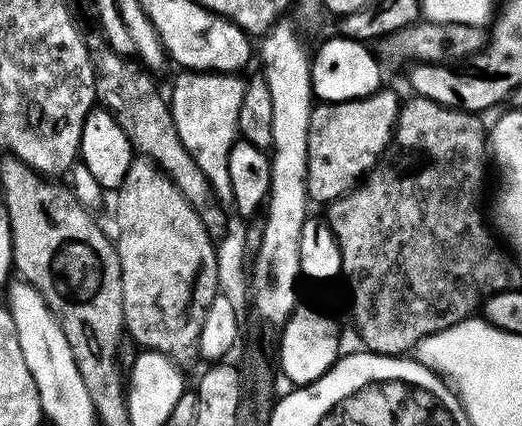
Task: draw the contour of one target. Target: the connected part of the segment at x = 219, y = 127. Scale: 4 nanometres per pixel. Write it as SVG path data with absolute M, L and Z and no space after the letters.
M182 71L179 74L168 99L177 134L202 173L209 179L213 192L217 196L229 196L231 179L228 176L227 155L237 138L238 113L246 90L245 80L235 74L193 71Z

